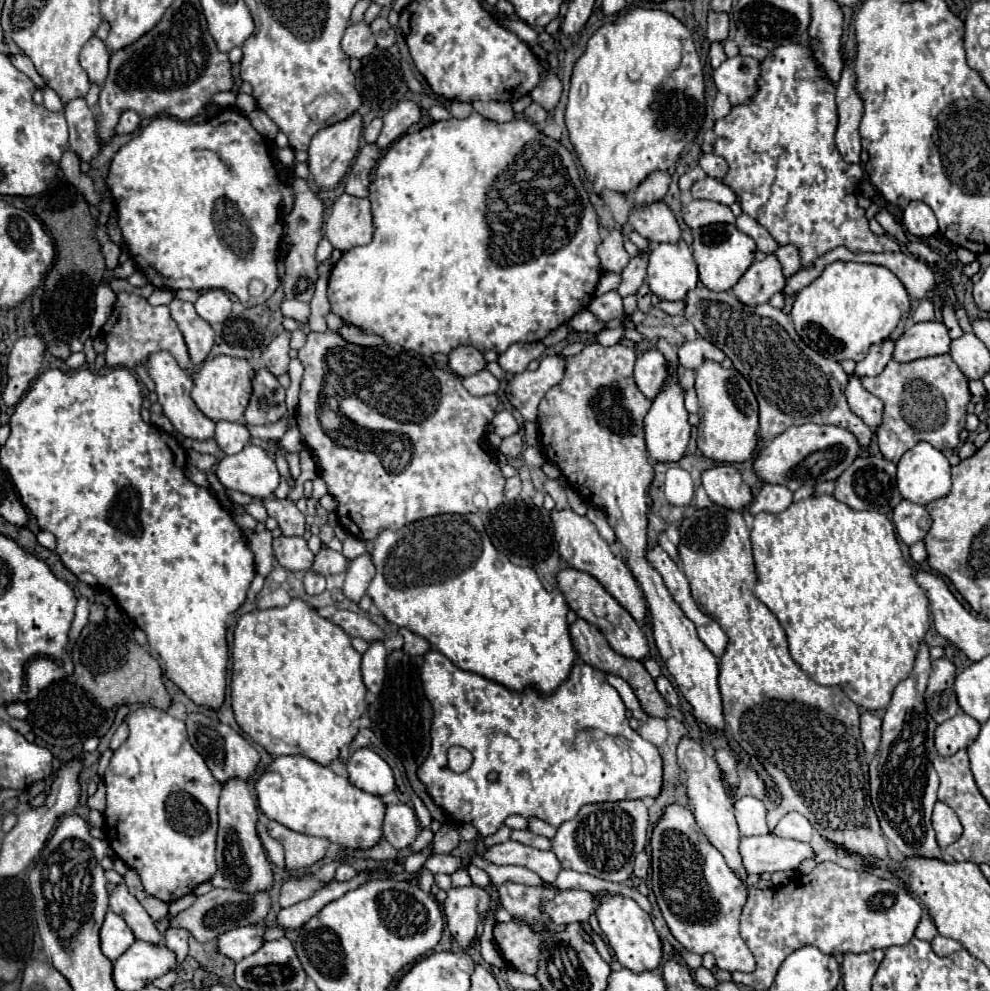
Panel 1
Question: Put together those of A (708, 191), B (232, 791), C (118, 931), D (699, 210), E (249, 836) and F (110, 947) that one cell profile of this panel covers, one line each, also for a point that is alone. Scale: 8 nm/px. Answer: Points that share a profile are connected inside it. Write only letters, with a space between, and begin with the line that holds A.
A
B E
C F
D

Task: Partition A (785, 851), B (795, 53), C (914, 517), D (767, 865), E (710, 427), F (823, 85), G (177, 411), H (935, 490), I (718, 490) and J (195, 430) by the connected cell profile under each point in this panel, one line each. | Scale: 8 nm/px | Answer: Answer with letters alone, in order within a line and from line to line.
A D
B F
C
E
G J
H
I

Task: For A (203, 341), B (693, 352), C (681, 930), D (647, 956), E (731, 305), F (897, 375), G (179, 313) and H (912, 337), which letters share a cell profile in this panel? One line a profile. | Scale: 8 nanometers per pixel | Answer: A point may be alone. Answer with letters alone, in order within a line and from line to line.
A G
B
C
D
E
F
H

